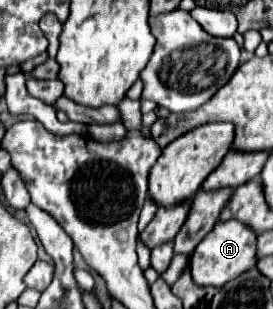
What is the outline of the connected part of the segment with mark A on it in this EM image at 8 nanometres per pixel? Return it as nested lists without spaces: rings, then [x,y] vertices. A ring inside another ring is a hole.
[[[236,219],[216,223],[214,229],[198,243],[190,257],[190,275],[198,287],[222,287],[240,273],[256,265],[256,235],[250,227]]]

